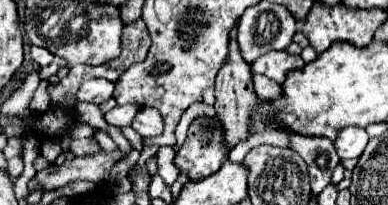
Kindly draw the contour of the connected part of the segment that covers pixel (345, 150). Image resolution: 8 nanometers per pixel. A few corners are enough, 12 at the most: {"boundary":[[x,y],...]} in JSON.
{"boundary":[[342,128],[338,156],[358,158],[368,144],[364,128]]}

